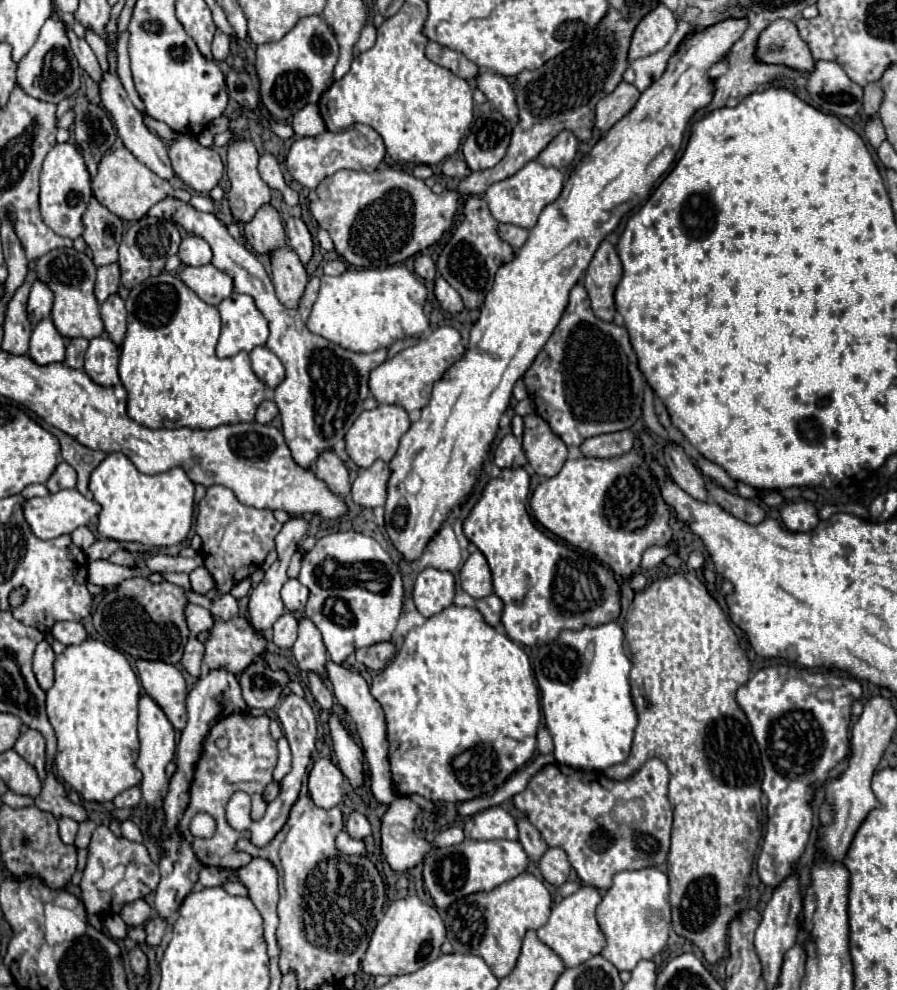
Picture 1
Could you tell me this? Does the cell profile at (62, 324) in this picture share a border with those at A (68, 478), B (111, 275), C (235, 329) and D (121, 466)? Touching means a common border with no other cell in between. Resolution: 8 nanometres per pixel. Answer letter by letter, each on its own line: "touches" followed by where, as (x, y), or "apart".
A: apart
B: touches (94, 286)
C: apart
D: apart

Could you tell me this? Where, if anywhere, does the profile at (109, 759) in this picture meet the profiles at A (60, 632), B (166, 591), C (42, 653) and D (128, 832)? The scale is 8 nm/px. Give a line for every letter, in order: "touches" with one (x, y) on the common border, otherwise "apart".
A: touches (77, 644)
B: touches (116, 648)
C: touches (53, 674)
D: apart

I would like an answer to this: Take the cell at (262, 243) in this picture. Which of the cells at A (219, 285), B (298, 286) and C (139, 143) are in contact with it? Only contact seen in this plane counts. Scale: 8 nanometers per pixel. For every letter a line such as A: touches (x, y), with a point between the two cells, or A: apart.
A: apart
B: touches (276, 247)
C: apart

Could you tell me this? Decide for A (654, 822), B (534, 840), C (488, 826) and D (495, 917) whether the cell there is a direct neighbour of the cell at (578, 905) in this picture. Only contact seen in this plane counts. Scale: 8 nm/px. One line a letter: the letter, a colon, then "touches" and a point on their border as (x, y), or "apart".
A: touches (592, 887)
B: apart
C: apart
D: touches (548, 917)

